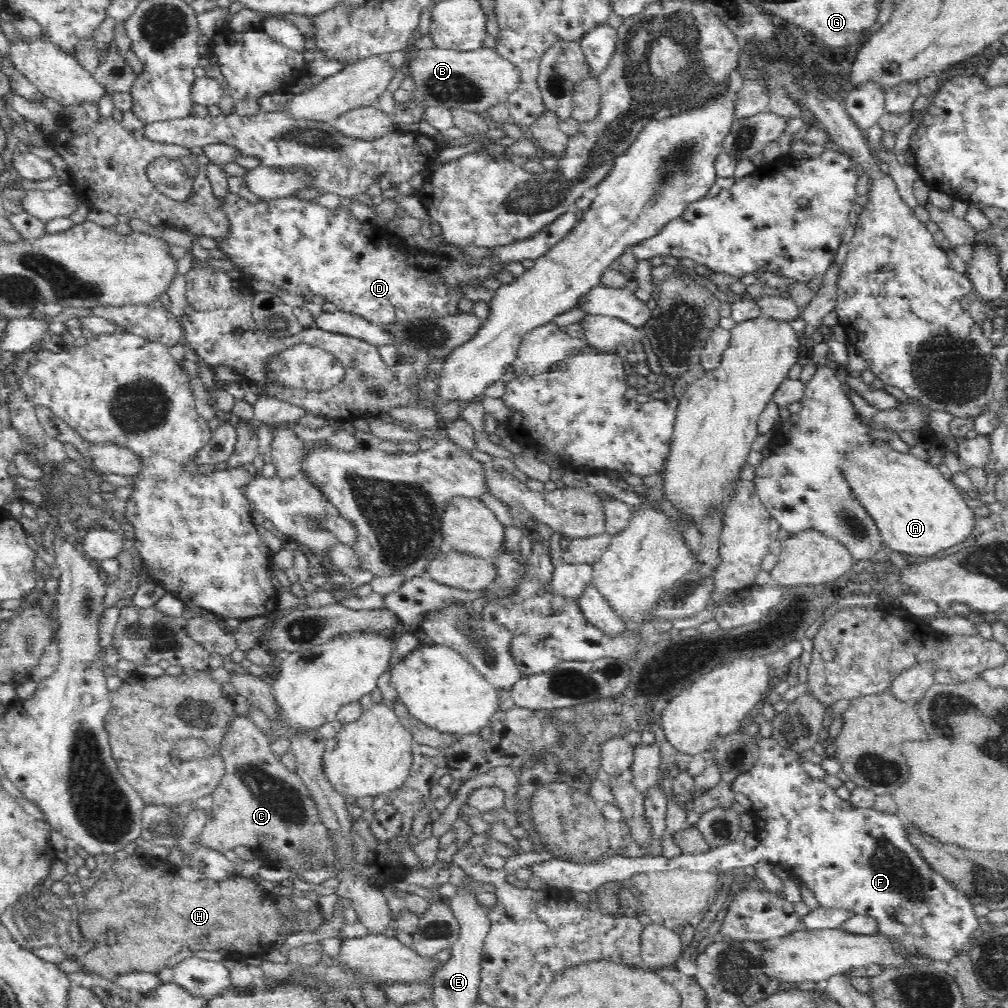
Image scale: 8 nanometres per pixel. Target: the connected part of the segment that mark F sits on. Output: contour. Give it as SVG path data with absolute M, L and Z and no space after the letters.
M759 737L758 741L758 761L756 761L756 764L754 764L749 772L740 774L735 778L734 782L732 782L732 791L746 795L754 807L753 812L757 822L756 838L759 840L756 848L754 848L752 852L748 852L748 850L736 850L736 844L732 842L732 844L725 844L724 846L710 849L703 853L682 854L682 856L679 855L678 858L670 857L670 860L666 860L666 864L670 864L670 868L686 868L686 870L690 870L690 872L712 872L712 874L718 874L718 872L728 872L728 870L732 870L732 868L752 866L752 864L756 864L760 862L760 860L766 860L766 862L770 862L772 865L779 866L790 875L794 874L796 877L802 879L802 883L814 893L814 896L818 899L822 908L840 908L852 915L862 915L873 918L875 920L875 926L877 926L877 934L885 936L887 942L889 942L895 950L899 950L901 954L906 954L905 958L916 958L917 961L925 962L929 960L930 963L950 962L950 960L965 952L967 949L966 944L968 940L970 940L970 936L972 936L974 930L979 927L973 904L968 901L965 895L962 895L962 892L956 891L950 881L946 880L941 874L934 872L934 870L925 863L920 853L914 848L914 845L910 844L906 838L905 820L901 816L879 812L873 807L868 809L853 807L850 801L841 800L836 795L836 790L829 787L824 781L811 778L810 774L802 768L798 753L782 747L771 737L766 739Z

